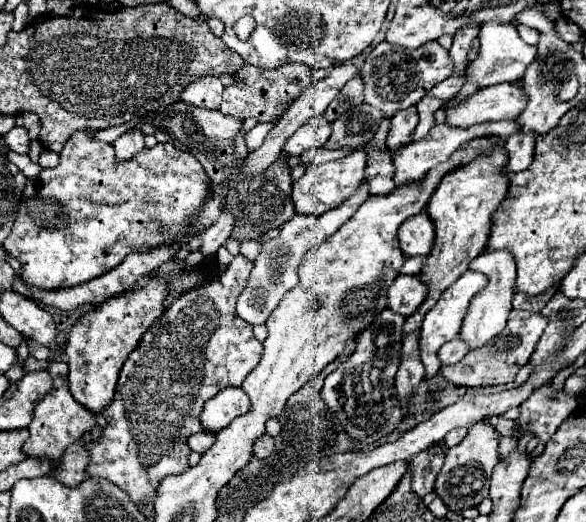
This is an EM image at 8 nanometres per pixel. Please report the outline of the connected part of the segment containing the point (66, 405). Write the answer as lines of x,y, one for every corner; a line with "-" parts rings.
54,361
48,367
48,373
54,379
54,387
52,391
36,405
34,409
34,419
28,425
30,437
28,441
22,445
22,451
32,457
32,459
50,459
54,465
58,465
58,461
62,459
62,453
66,451
66,447
70,447
72,443
80,441
84,433
90,433
96,427
96,417
90,415
90,411
86,411
84,407
78,407
78,403
74,403
74,397
70,395
68,389
68,365
62,361

